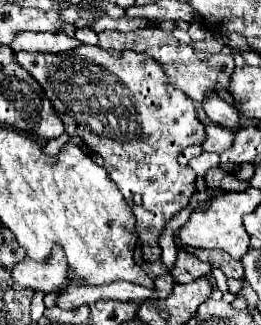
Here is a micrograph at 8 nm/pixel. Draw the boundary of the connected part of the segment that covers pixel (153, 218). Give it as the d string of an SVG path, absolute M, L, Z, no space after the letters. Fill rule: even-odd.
M80 44L60 54L18 52L16 60L42 86L60 118L64 112L66 132L80 136L92 152L104 158L110 178L134 208L142 258L154 262L160 258L158 236L162 228L178 210L188 206L194 194L196 174L192 168L180 166L176 158L186 146L204 142L204 126L196 118L192 100L166 86L158 62L134 52L122 60L114 52ZM136 192L142 194L144 206L132 204Z

